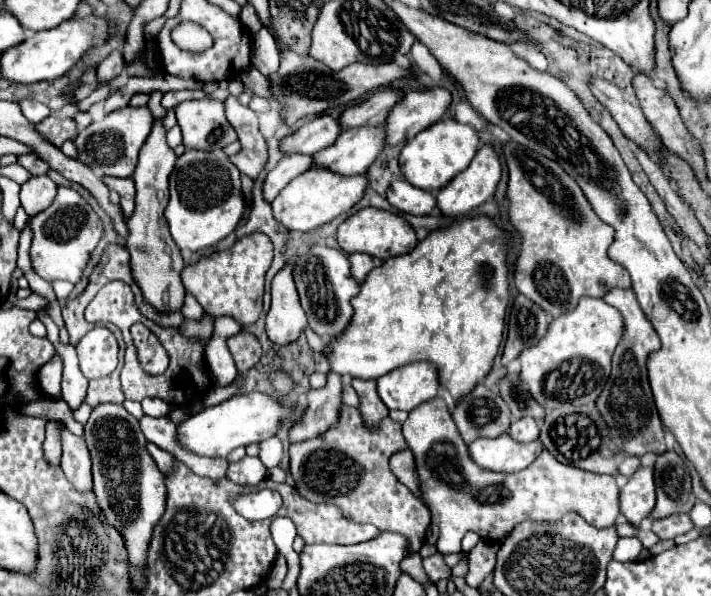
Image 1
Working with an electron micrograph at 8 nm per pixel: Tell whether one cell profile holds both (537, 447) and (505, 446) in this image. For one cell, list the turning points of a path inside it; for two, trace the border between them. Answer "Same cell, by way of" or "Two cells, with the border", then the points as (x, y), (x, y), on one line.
Same cell, by way of (521, 447)

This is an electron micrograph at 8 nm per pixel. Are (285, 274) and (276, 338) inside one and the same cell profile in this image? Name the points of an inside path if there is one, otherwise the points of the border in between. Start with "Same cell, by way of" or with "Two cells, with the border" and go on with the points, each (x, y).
Same cell, by way of (285, 328)

